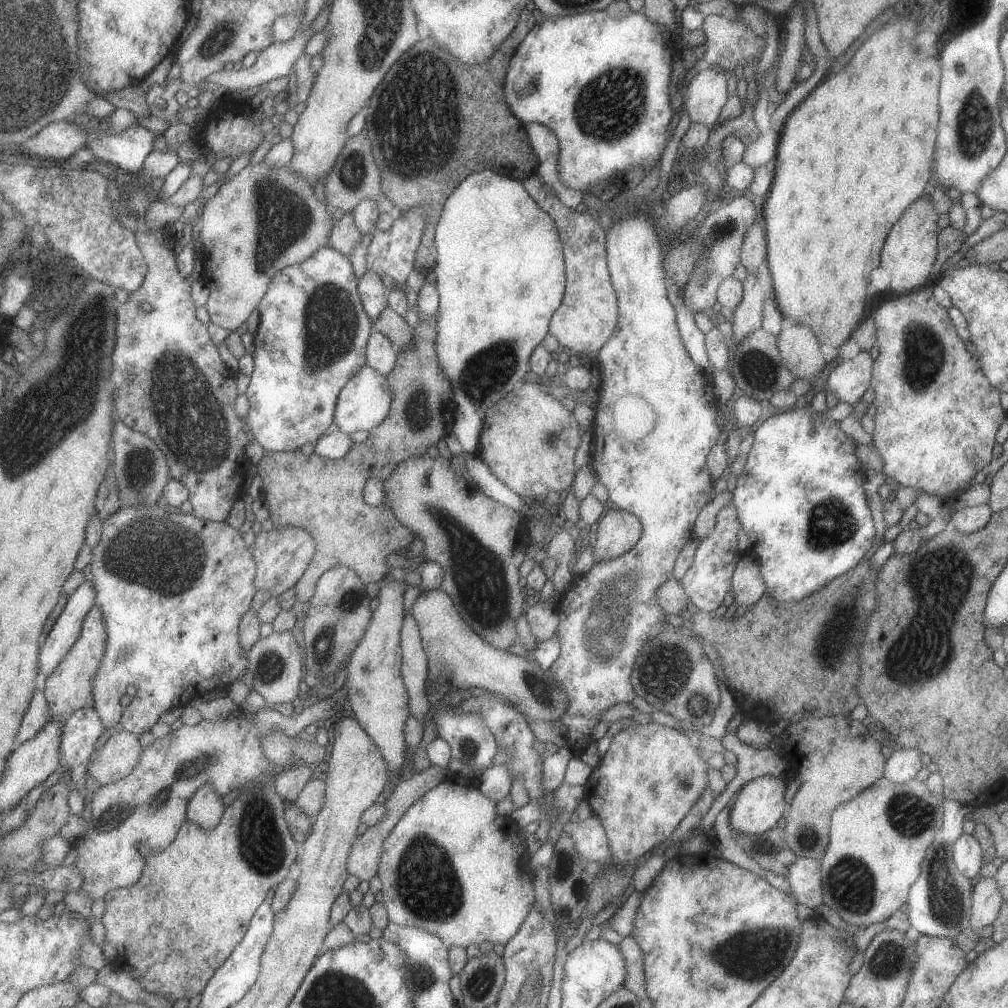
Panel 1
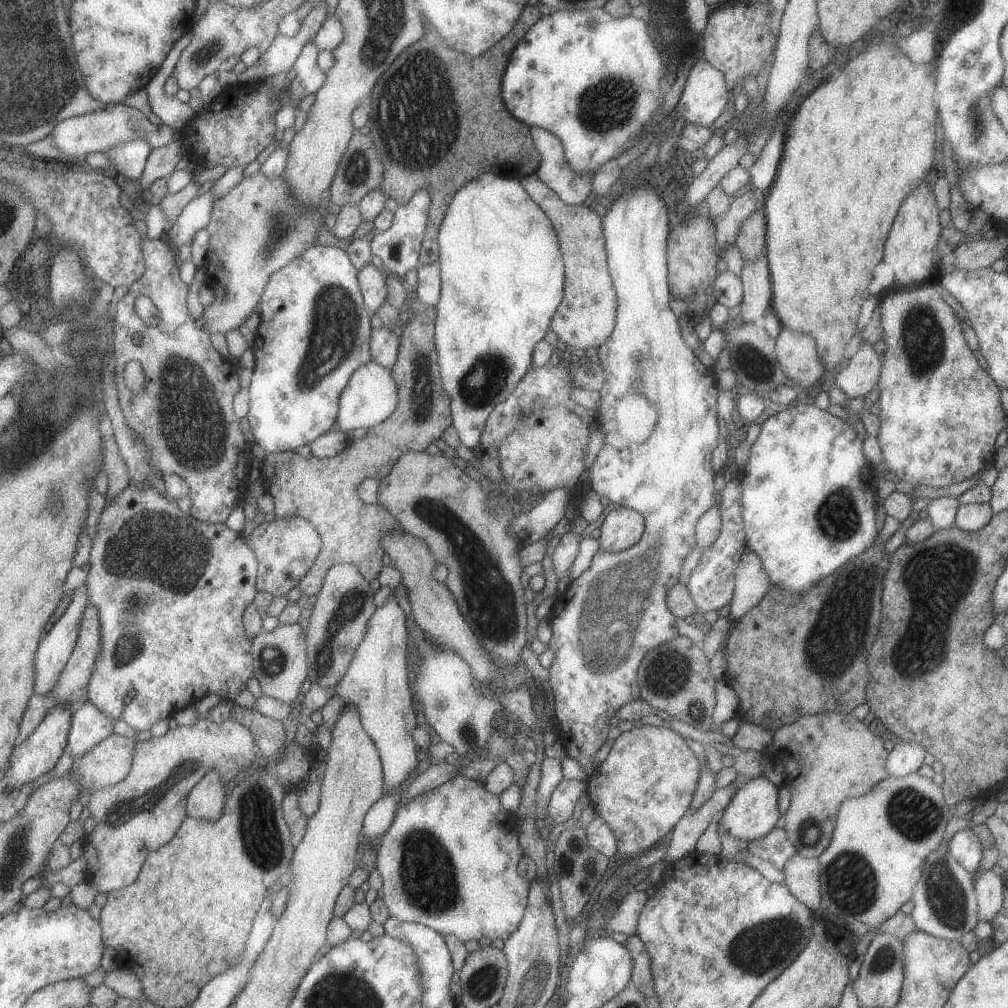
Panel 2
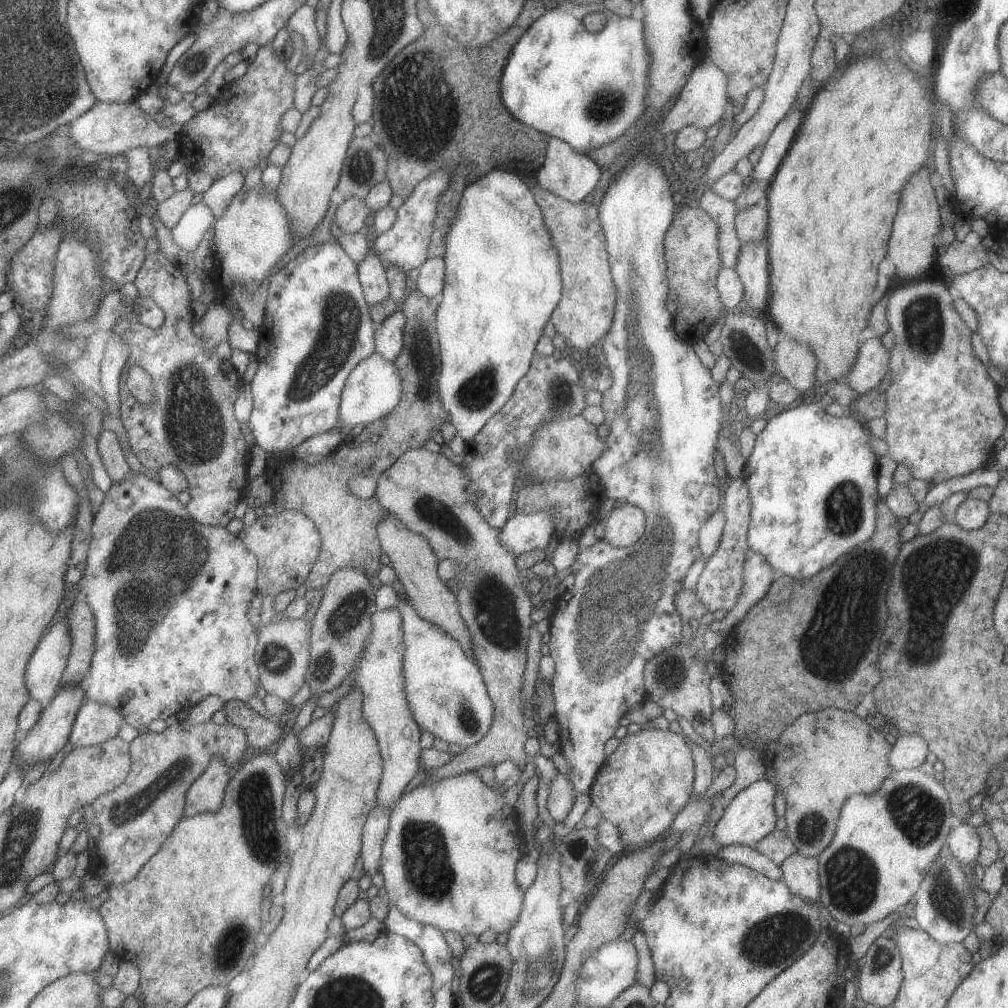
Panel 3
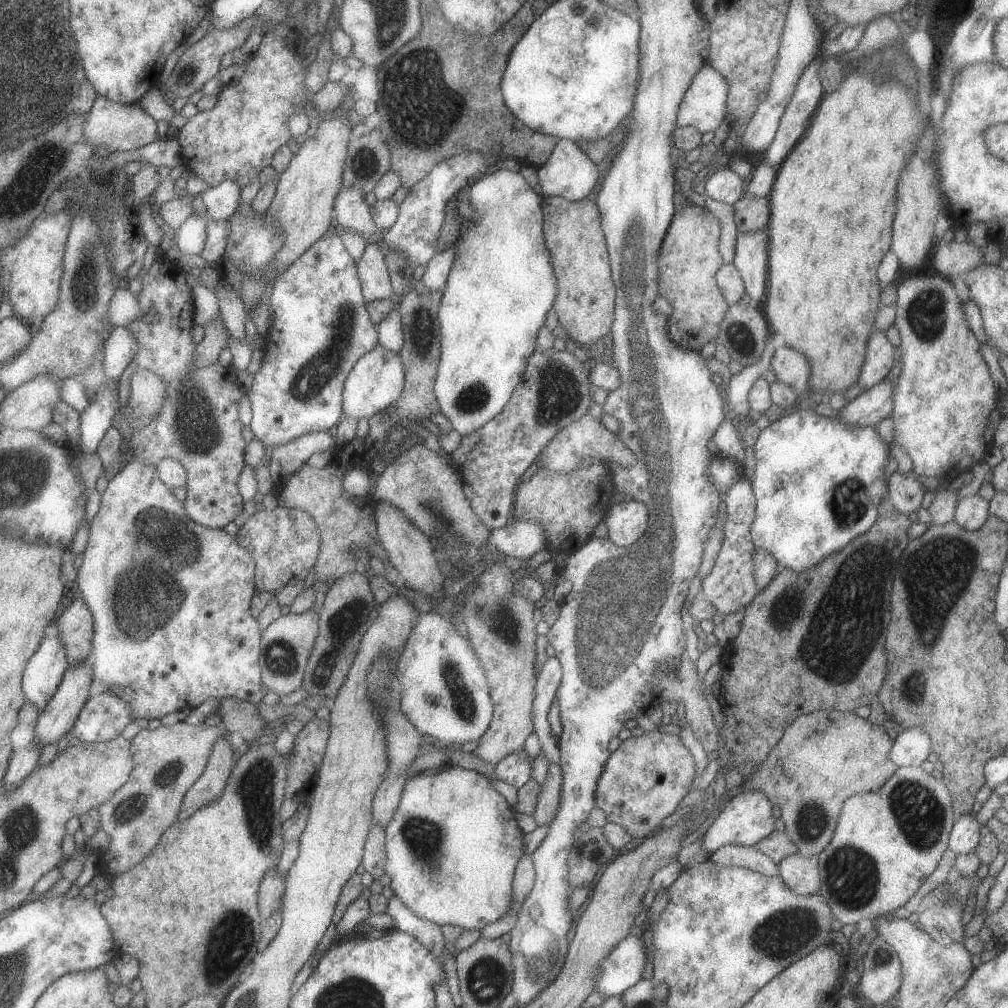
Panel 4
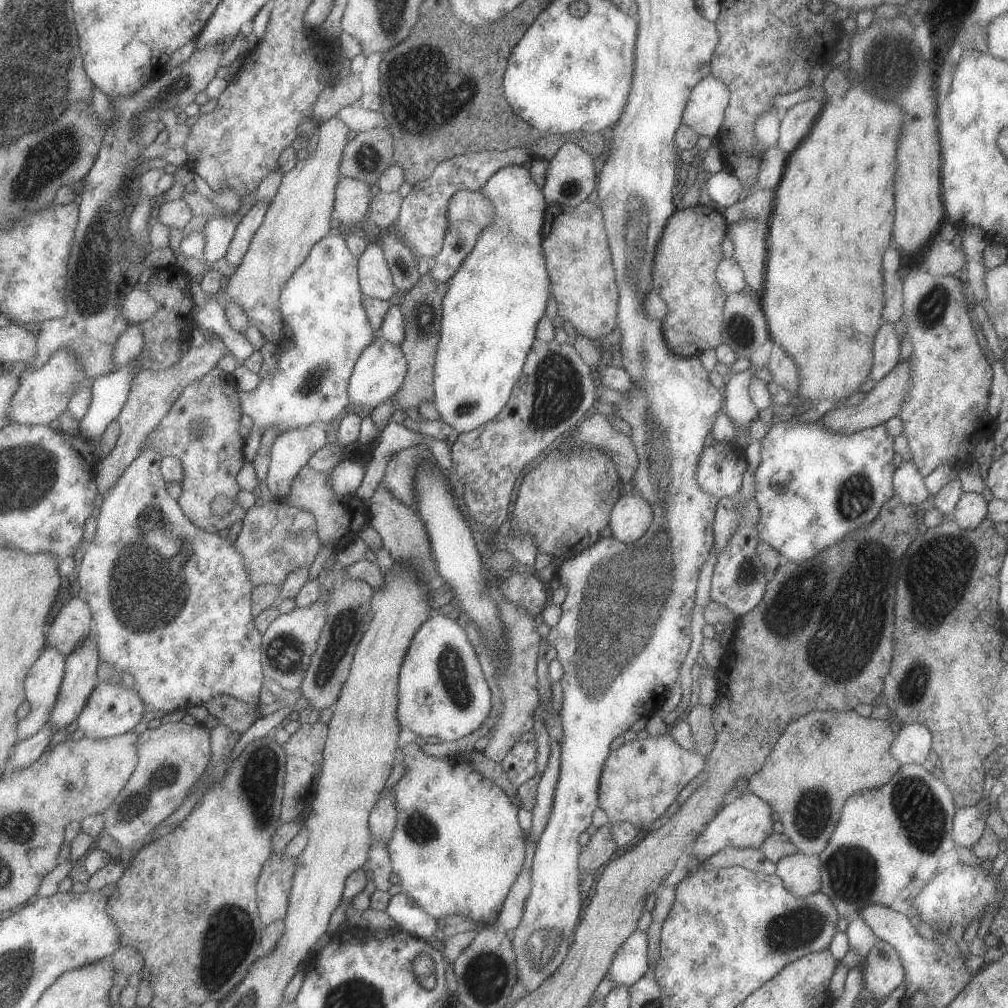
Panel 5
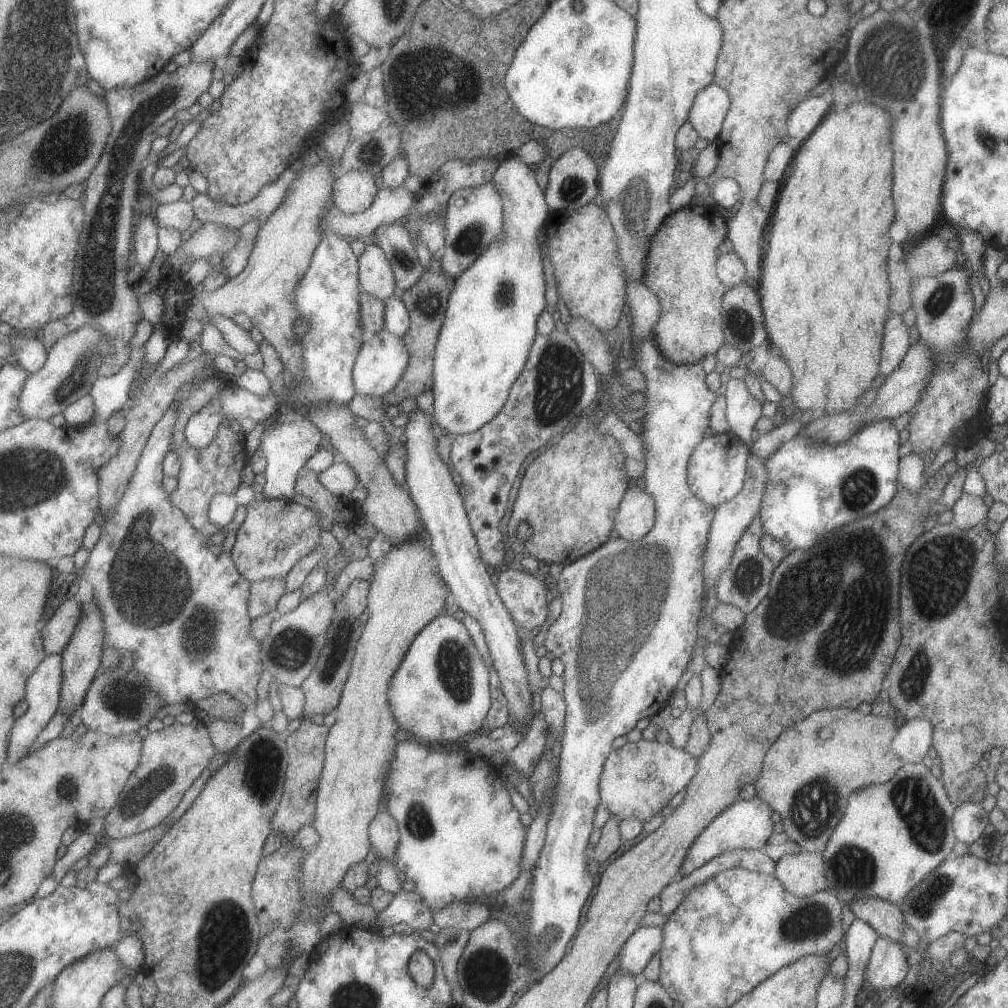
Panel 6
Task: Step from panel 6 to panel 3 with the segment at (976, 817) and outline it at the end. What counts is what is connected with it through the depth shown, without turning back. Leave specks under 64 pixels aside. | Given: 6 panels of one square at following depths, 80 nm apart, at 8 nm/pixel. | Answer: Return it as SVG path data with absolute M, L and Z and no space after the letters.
M956 822L947 838L949 850L960 863L976 862L981 849L981 840L974 826Z

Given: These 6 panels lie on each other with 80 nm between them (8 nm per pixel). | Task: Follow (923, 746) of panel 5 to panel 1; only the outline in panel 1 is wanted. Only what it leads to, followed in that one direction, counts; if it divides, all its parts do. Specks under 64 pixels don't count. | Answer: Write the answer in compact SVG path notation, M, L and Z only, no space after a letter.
M917 748L896 749L885 762L886 777L893 783L905 783L912 780L923 767L922 752Z

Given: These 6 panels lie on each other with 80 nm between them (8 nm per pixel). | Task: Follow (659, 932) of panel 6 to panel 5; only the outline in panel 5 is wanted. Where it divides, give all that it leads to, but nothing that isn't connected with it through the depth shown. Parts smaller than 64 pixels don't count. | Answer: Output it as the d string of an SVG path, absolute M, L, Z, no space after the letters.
M637 929L616 951L609 972L614 987L631 986L645 974L651 972L649 963L649 934Z

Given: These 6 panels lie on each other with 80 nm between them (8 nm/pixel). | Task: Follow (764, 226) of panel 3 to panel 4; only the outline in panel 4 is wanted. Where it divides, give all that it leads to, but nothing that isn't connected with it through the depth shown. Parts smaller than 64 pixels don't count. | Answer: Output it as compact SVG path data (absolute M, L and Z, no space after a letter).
M744 195L733 207L736 226L740 233L757 231L770 222L769 197Z

